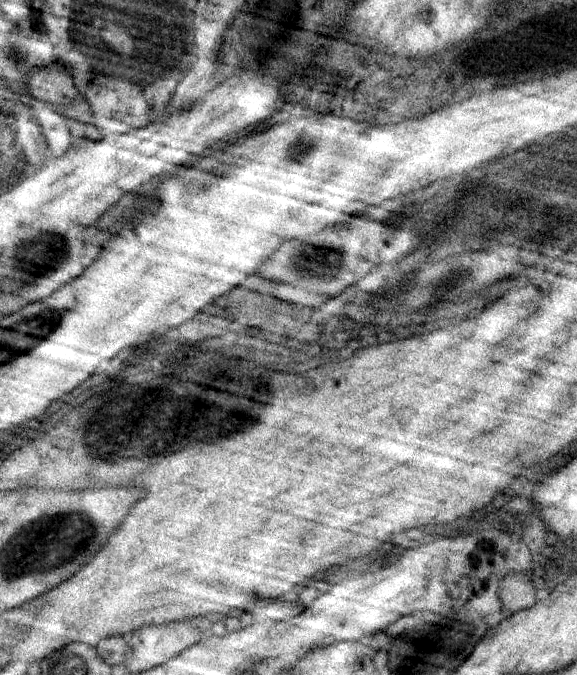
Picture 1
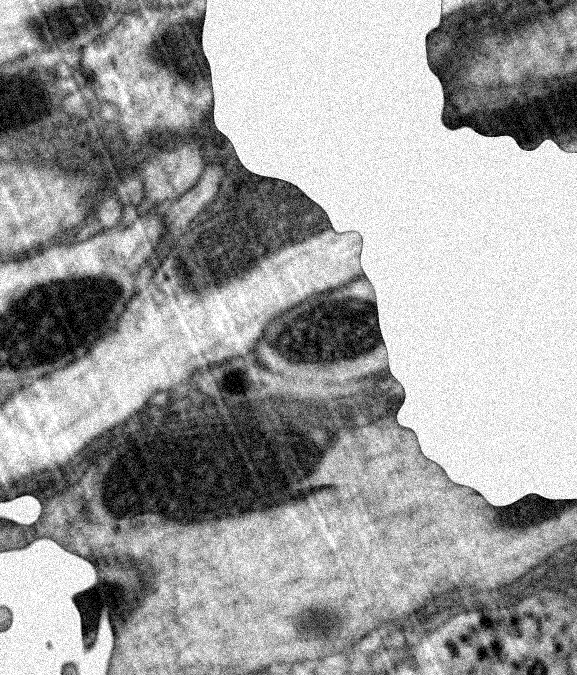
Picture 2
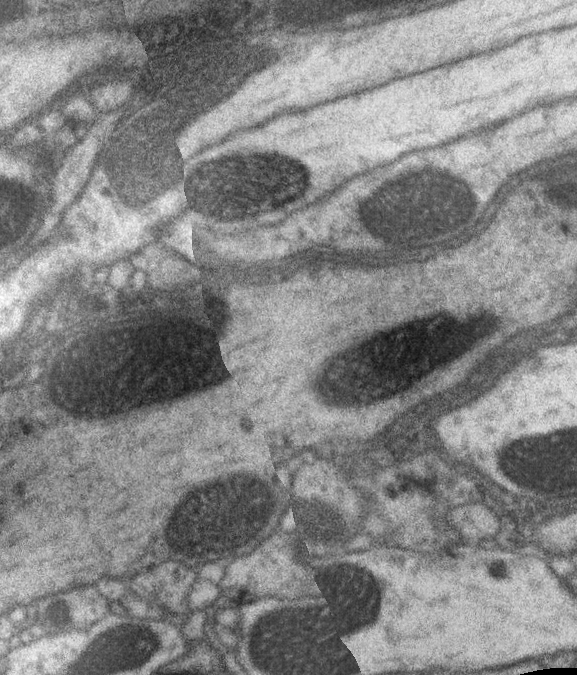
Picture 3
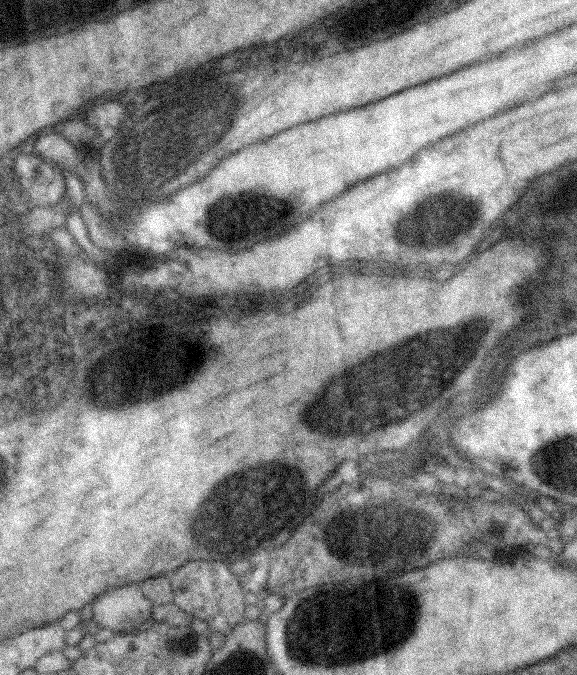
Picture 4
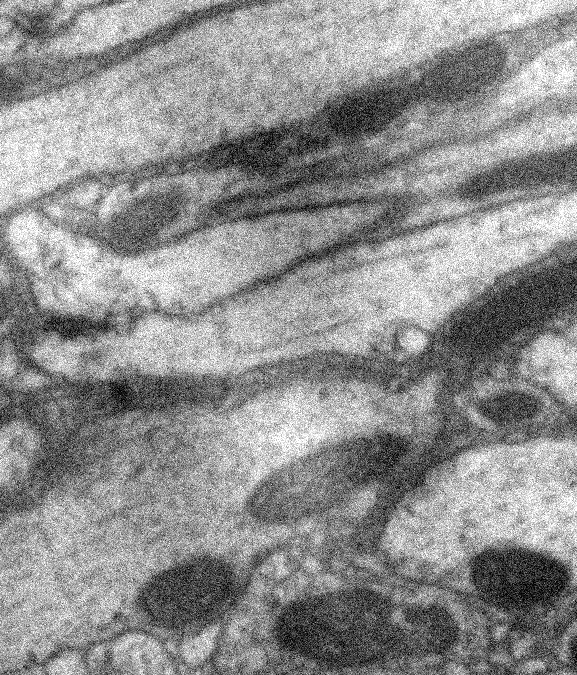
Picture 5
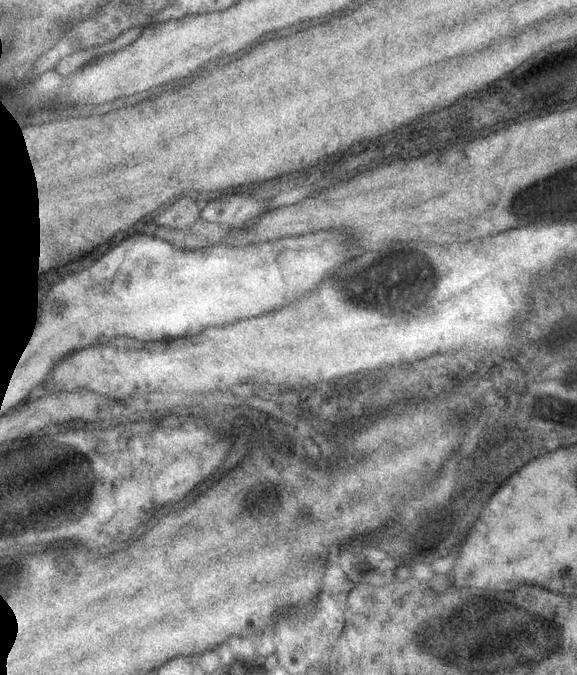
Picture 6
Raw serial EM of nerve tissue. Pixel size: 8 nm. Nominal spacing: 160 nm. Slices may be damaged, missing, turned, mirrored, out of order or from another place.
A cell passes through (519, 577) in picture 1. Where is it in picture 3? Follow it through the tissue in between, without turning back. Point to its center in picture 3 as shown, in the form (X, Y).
(476, 522)

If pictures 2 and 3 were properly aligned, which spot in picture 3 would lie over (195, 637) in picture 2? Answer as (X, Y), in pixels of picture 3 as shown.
(101, 534)

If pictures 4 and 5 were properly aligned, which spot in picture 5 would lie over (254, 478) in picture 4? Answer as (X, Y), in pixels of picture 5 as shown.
(202, 561)

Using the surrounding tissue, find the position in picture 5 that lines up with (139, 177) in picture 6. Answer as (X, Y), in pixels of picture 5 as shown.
(45, 160)

